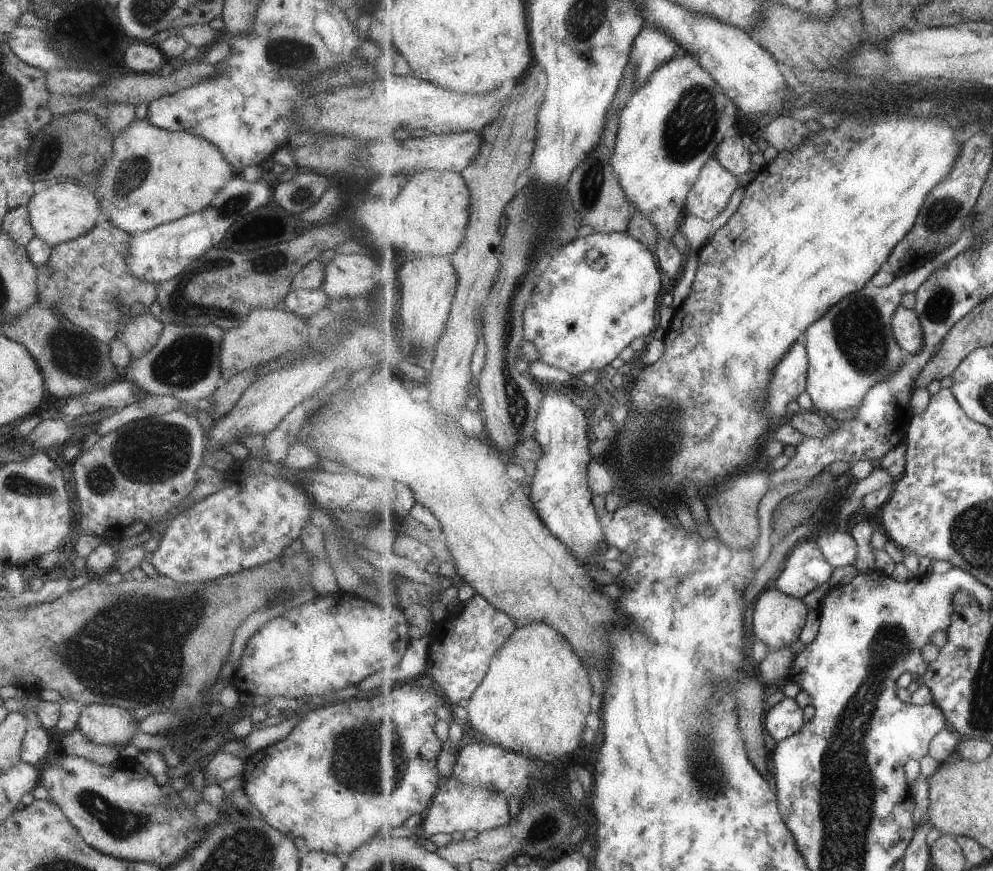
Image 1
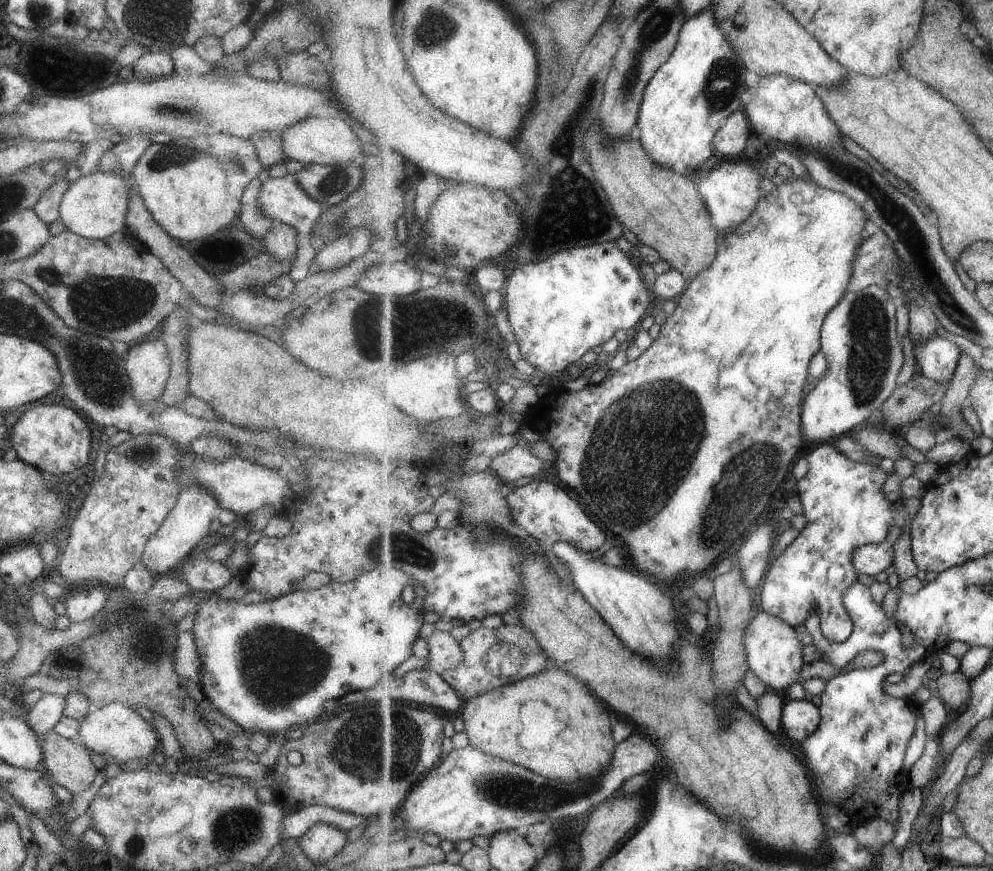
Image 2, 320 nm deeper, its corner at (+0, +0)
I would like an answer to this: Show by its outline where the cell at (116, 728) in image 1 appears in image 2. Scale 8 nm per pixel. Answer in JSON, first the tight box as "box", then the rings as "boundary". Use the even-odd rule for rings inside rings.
{"box":[76,703,160,764],"boundary":[[[120,703],[105,704],[98,710],[89,711],[79,721],[76,740],[87,751],[111,756],[122,764],[136,758],[150,759],[160,747],[159,737],[154,728],[142,720],[131,707]]]}

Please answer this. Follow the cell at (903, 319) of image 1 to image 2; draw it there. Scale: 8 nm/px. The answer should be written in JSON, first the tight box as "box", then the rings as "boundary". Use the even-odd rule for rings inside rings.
{"box":[914,335,961,384],"boundary":[[[937,335],[914,346],[914,358],[920,372],[941,384],[949,384],[954,378],[961,354],[955,342]]]}

